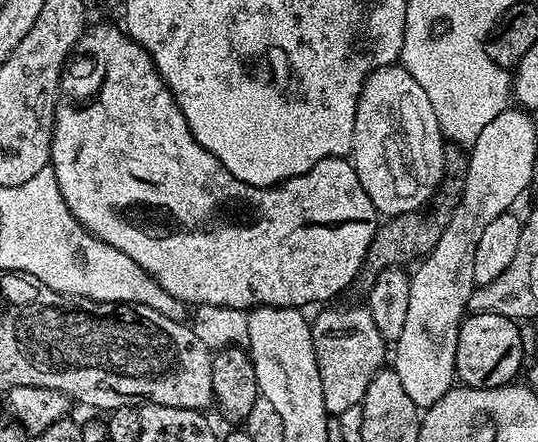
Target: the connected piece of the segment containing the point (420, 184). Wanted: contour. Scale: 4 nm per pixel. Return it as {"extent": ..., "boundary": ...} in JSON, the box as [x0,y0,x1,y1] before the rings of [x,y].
{"extent":[352,66,446,215],"boundary":[[[381,66],[371,72],[356,108],[352,161],[379,215],[421,211],[433,199],[446,170],[446,145],[428,92],[416,84],[405,66]]]}

